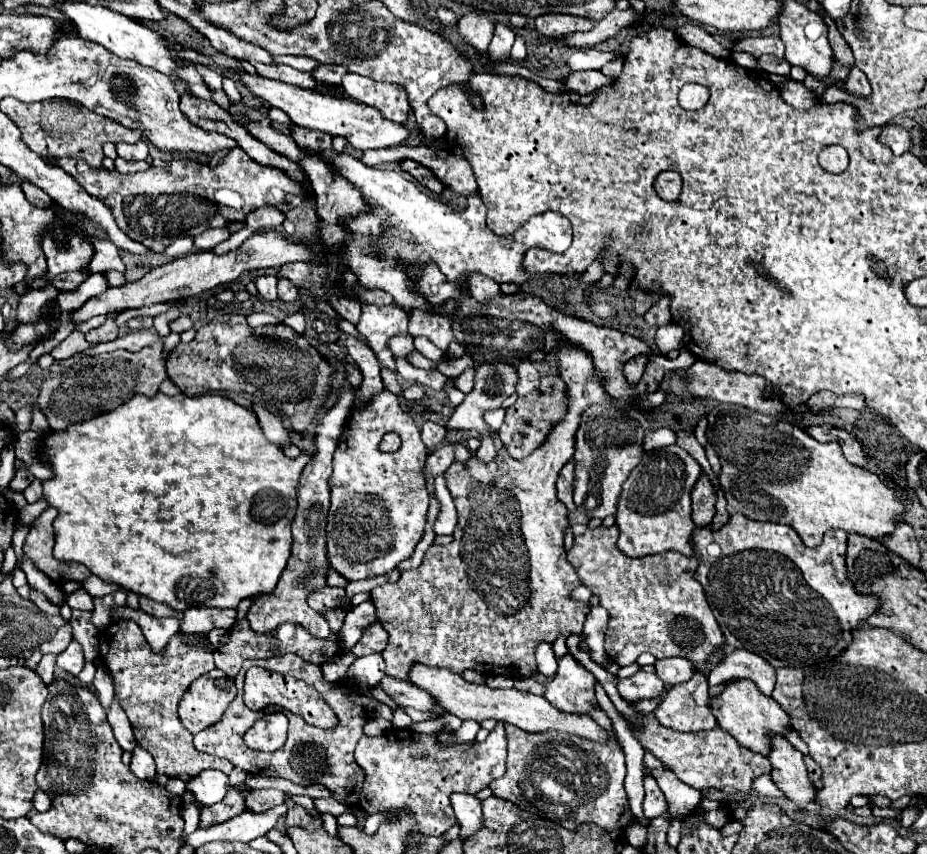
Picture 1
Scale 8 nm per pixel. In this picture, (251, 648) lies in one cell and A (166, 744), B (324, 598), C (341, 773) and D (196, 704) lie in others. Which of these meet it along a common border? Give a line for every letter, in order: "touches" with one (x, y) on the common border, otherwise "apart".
A: touches (214, 658)
B: touches (334, 608)
C: touches (278, 655)
D: touches (224, 672)

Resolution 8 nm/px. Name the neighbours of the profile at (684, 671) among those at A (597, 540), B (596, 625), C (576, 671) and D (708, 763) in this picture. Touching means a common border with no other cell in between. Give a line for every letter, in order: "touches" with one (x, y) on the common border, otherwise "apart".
A: touches (679, 657)
B: apart
C: apart
D: apart

